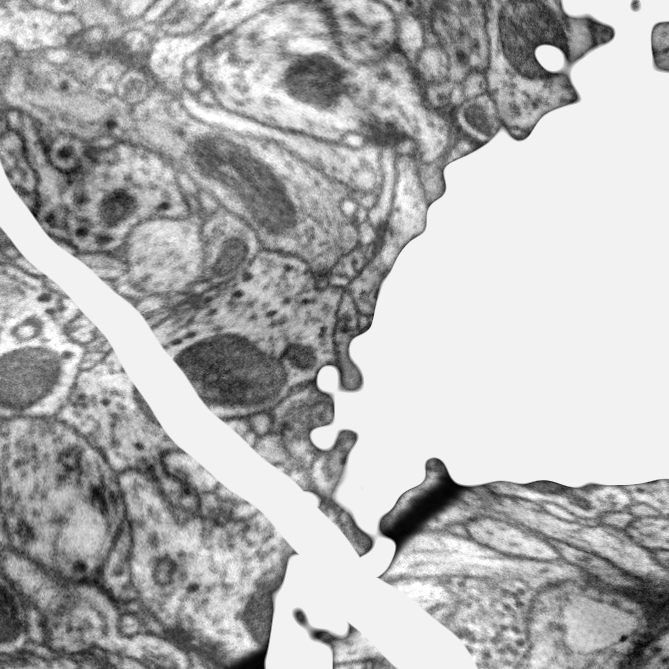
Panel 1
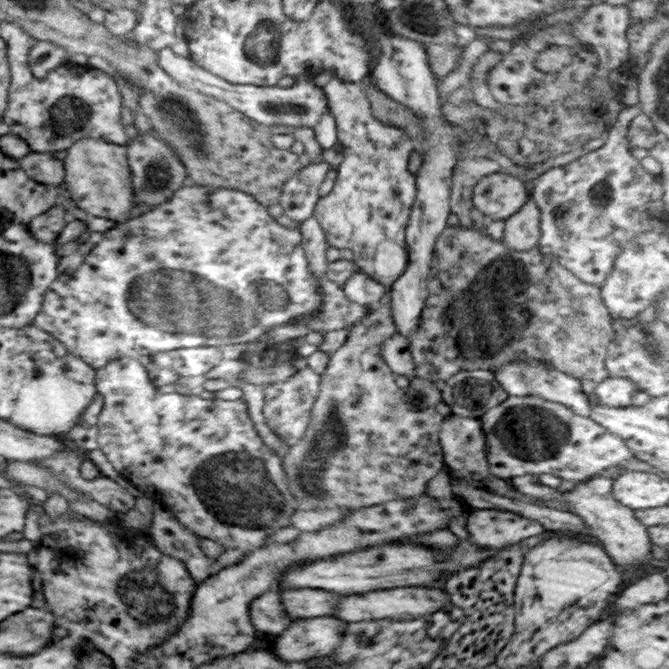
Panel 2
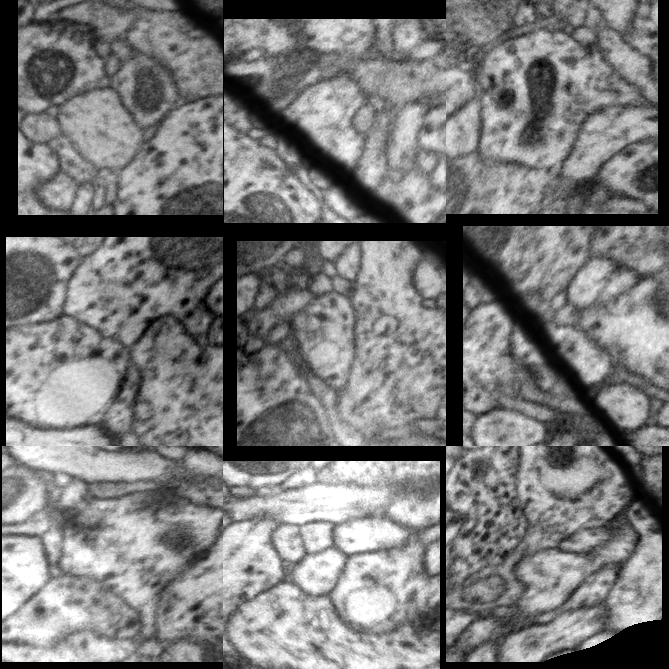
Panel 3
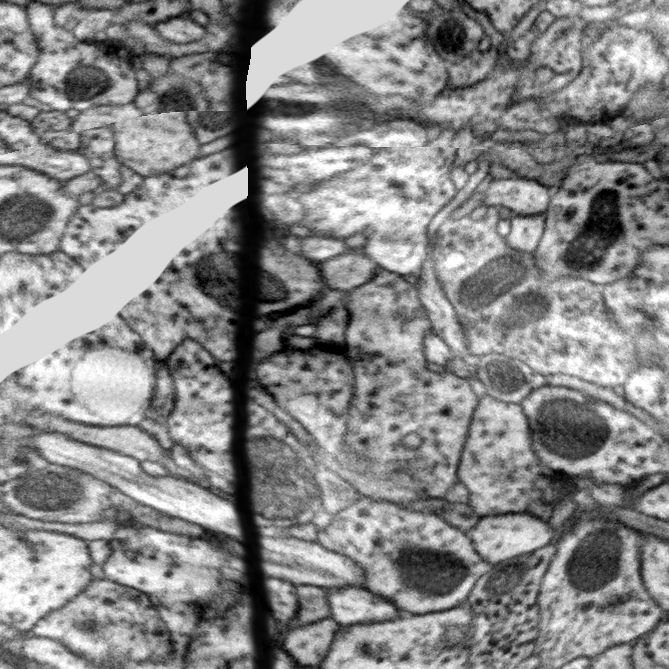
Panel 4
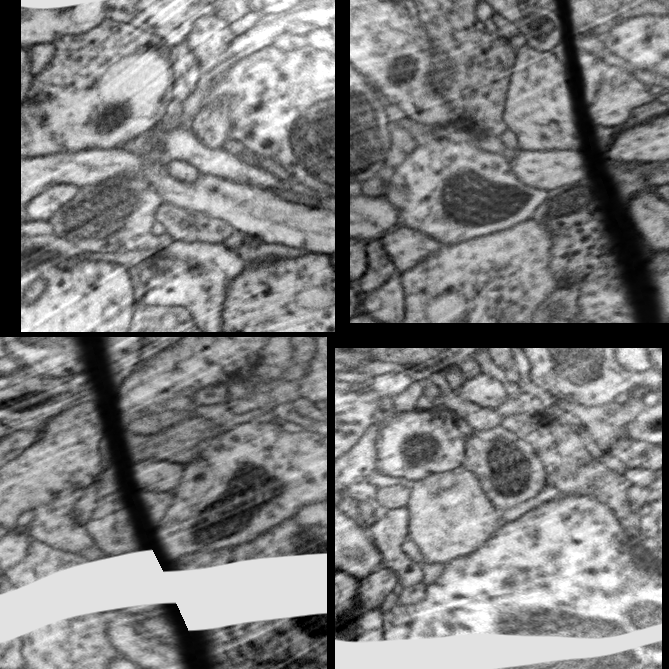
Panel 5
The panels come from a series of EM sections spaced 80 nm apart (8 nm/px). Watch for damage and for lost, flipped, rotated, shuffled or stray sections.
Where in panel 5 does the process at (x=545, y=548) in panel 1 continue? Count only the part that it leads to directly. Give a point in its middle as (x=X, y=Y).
(x=547, y=170)

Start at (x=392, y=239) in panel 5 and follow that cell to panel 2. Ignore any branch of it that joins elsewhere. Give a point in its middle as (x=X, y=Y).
(x=412, y=602)

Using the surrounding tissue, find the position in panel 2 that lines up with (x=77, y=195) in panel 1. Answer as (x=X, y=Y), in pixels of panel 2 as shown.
(x=37, y=97)

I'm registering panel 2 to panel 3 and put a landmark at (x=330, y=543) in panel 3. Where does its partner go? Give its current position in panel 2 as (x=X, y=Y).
(x=320, y=613)

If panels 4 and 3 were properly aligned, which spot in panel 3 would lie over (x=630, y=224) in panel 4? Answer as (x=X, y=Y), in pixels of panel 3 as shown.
(x=573, y=100)

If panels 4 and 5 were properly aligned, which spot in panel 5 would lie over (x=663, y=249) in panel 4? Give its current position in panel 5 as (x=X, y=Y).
(x=307, y=501)

